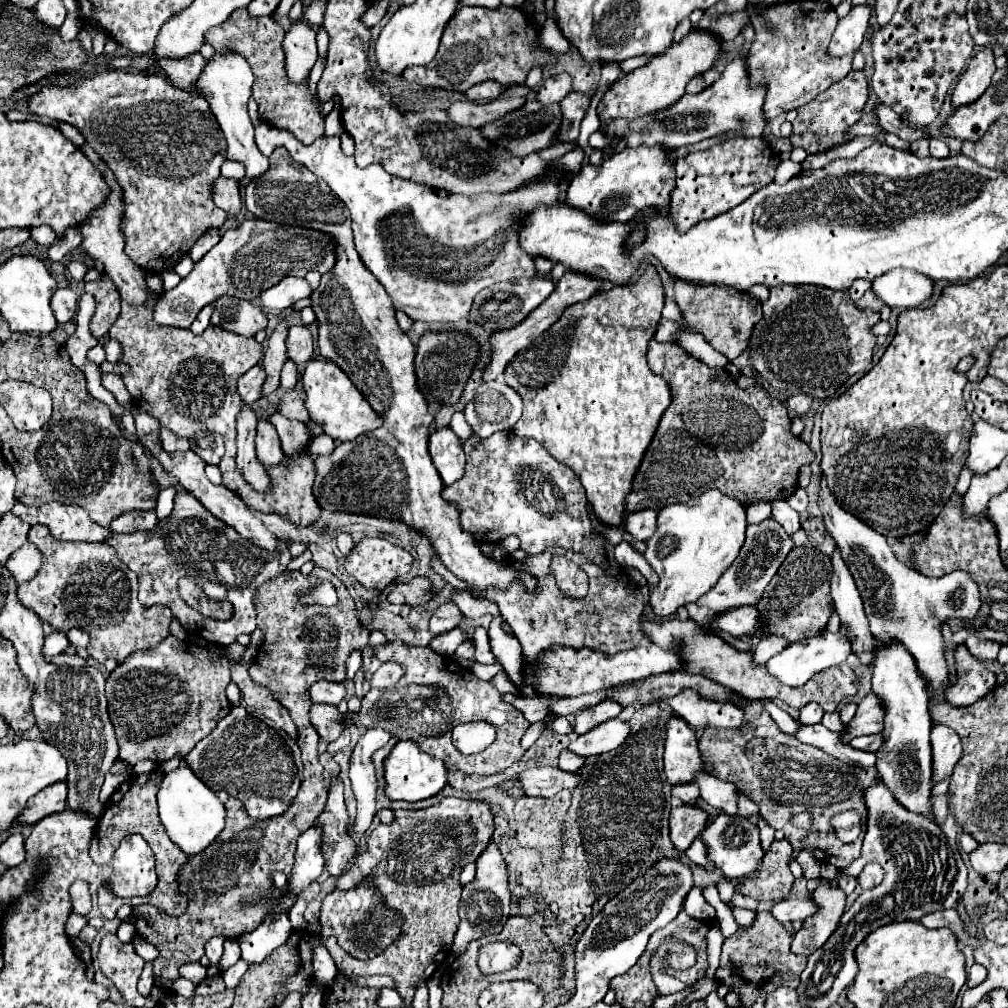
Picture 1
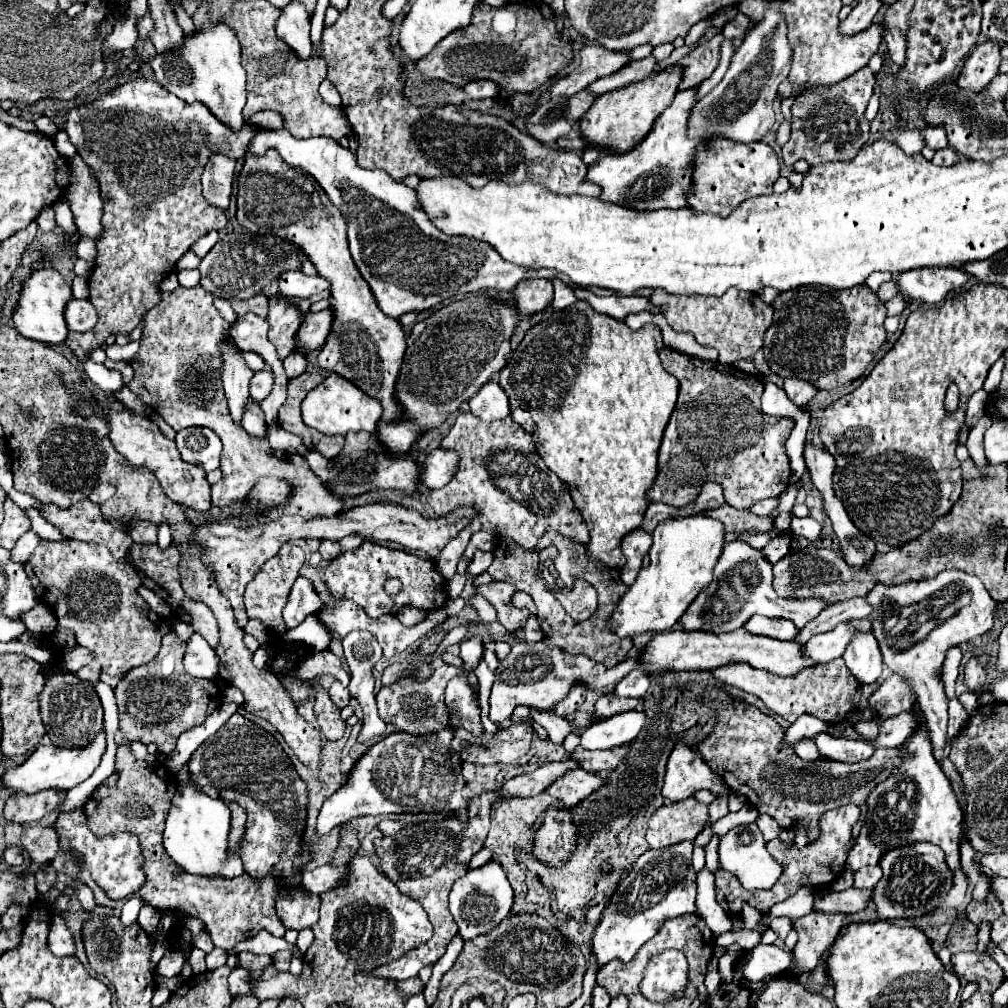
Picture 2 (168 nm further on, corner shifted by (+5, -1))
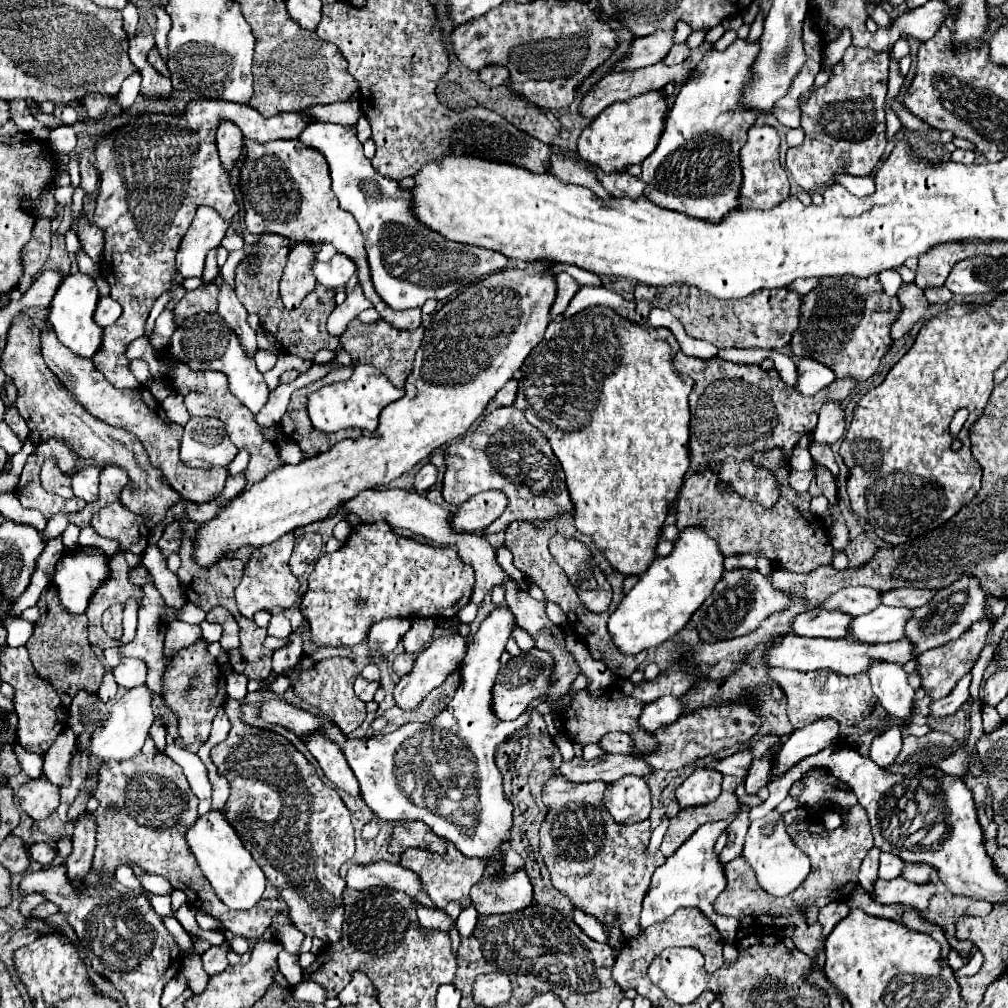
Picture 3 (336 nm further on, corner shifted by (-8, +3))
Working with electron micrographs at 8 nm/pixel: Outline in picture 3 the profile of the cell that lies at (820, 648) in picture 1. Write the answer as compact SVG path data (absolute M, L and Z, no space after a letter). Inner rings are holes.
M878 606L876 610L854 616L848 630L848 640L852 642L866 642L866 644L878 644L878 642L894 642L904 636L904 624L906 618L910 618L910 608L890 608L890 606Z

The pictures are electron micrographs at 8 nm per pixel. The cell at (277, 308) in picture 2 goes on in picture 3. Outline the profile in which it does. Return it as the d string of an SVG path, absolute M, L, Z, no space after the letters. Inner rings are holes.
M298 242L288 254L288 264L280 280L280 296L286 310L294 310L316 288L316 280L310 274L310 262L314 262L314 250L304 242Z

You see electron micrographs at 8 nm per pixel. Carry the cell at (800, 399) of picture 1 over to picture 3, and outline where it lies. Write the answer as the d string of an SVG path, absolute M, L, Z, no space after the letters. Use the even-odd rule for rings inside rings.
M802 358L798 362L798 382L796 390L802 396L814 396L818 390L830 386L834 382L834 372L820 362L814 362L810 358Z

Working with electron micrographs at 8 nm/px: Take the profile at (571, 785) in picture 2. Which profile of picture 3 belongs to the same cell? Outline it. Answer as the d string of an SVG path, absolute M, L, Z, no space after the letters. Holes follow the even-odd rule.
M622 776L610 782L602 802L618 824L634 824L650 816L650 790L640 776Z

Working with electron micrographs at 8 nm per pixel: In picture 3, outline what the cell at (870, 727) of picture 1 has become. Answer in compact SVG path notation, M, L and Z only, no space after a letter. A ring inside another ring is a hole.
M976 622L970 632L962 634L962 638L958 638L958 640L946 644L946 646L940 646L938 650L928 650L926 654L920 654L920 656L918 656L916 674L918 674L920 680L922 680L922 684L920 684L922 690L924 690L932 700L940 700L940 698L948 696L948 694L954 690L956 682L972 670L972 666L974 666L980 650L986 646L988 630L990 630L990 622Z

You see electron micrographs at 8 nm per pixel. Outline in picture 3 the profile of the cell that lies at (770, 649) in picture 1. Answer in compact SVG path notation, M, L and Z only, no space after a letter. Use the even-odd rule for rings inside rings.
M890 590L890 592L882 592L880 604L918 608L924 606L932 594L934 594L932 590Z

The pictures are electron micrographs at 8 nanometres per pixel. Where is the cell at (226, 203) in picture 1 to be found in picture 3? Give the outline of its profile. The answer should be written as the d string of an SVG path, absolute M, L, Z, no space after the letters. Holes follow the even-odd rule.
M222 122L216 134L216 144L218 144L222 166L230 174L246 148L246 140L242 138L242 132L238 130L238 126L234 126L232 122Z

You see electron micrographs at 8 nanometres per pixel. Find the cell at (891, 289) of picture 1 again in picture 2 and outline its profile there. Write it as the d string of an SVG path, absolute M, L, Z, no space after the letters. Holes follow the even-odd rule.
M907 270L897 276L897 288L907 292L913 300L921 298L925 304L941 302L951 290L961 288L971 276L963 270Z

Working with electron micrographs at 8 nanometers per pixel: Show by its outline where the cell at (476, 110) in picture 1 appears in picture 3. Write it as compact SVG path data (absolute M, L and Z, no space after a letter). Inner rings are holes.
M660 30L660 32L654 32L644 38L634 38L626 56L622 60L618 60L608 74L638 70L638 68L644 68L650 64L658 64L666 56L666 50L670 50L670 46L672 46L672 34L674 34L674 30L670 30L670 34Z

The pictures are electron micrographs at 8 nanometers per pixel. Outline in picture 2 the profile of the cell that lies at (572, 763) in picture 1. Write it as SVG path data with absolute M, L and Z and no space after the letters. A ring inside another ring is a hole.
M623 744L623 746L615 746L609 750L585 750L583 746L577 746L575 754L571 756L573 760L577 758L577 762L581 764L581 768L591 770L591 772L603 772L603 770L615 770L619 760L625 758L625 754L629 752L631 744Z

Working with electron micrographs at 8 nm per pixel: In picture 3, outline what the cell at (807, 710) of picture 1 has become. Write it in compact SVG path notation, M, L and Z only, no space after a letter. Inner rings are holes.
M820 718L804 728L794 730L790 734L790 738L784 742L782 750L778 752L776 770L772 770L772 772L774 774L788 772L802 758L812 756L812 754L832 746L834 740L838 738L838 734L840 734L838 722L832 718Z

